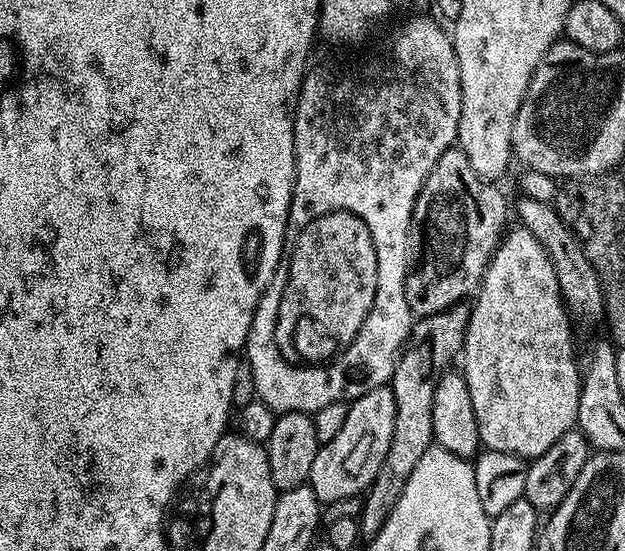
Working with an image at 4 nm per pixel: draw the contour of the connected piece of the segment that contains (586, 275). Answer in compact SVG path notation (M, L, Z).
M524 198L518 200L517 208L515 204L515 212L521 215L520 223L523 227L545 247L545 251L551 258L561 287L561 299L565 301L568 311L576 319L578 316L587 327L600 329L605 319L605 299L601 289L601 280L587 258L585 246L577 241L577 236L570 230L569 225L564 224L559 218L553 204Z

